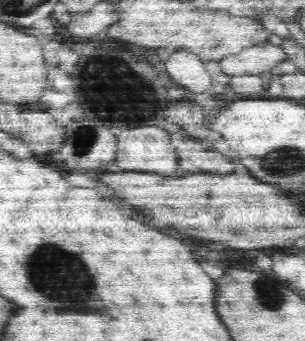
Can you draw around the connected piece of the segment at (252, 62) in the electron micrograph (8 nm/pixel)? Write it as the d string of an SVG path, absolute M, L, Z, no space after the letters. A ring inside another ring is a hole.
M268 44L242 48L239 52L226 54L216 63L219 70L227 76L243 74L259 74L269 72L269 68L277 62L287 60L281 46Z

